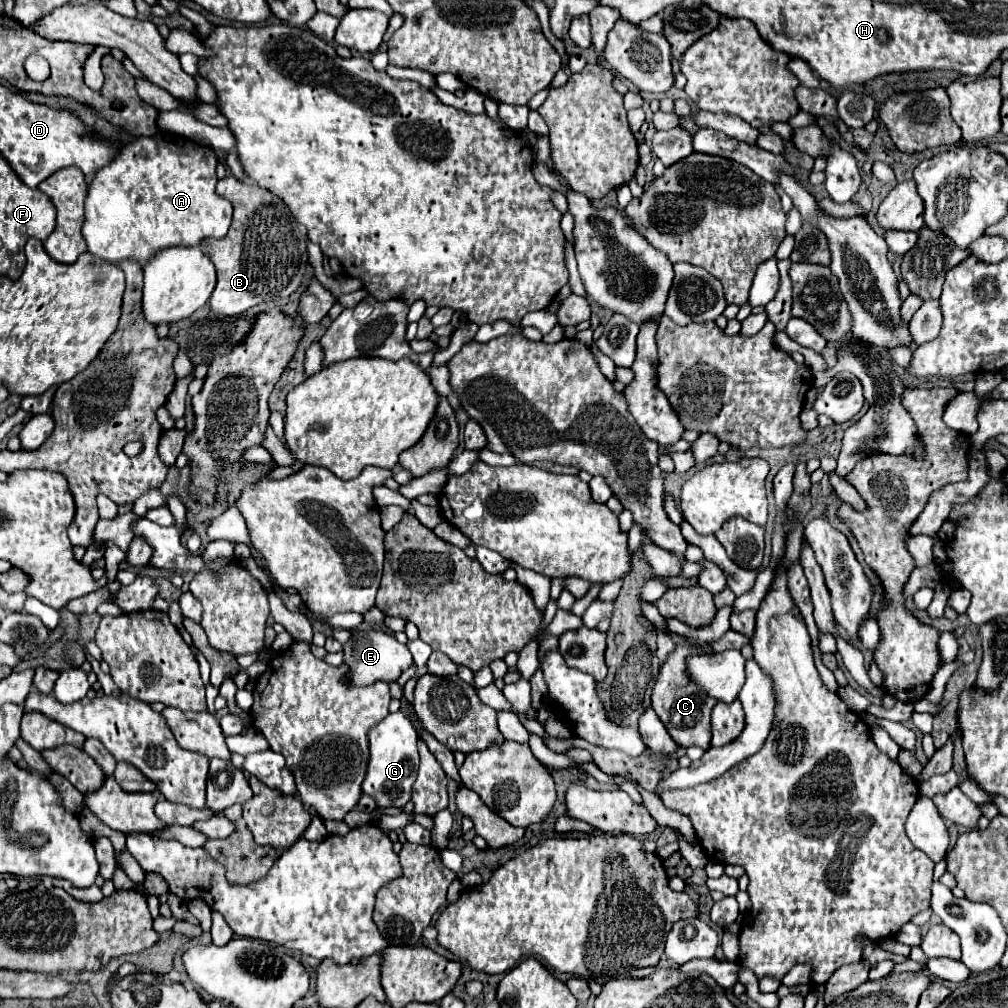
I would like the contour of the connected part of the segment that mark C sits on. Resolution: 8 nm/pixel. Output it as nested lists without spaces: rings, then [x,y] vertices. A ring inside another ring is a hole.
[[[727,631],[721,639],[711,641],[711,643],[699,643],[697,639],[685,637],[685,645],[677,645],[677,649],[663,663],[657,675],[657,683],[653,687],[651,707],[655,709],[655,713],[659,715],[659,719],[663,721],[663,725],[667,727],[669,735],[673,737],[677,745],[701,747],[707,751],[711,747],[711,709],[717,705],[717,699],[707,697],[705,691],[697,683],[691,681],[689,671],[687,671],[687,659],[699,653],[713,655],[713,653],[723,653],[725,649],[741,649],[745,643],[749,643],[747,635],[739,635],[737,631]]]

